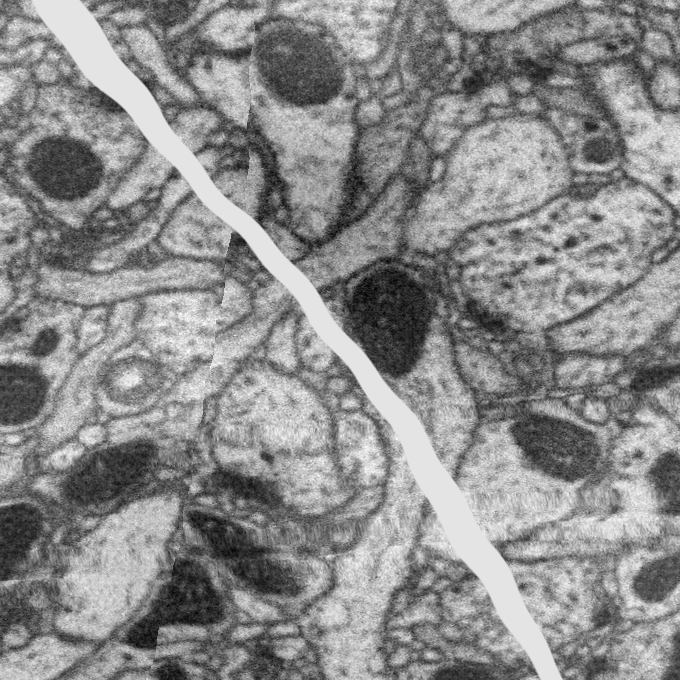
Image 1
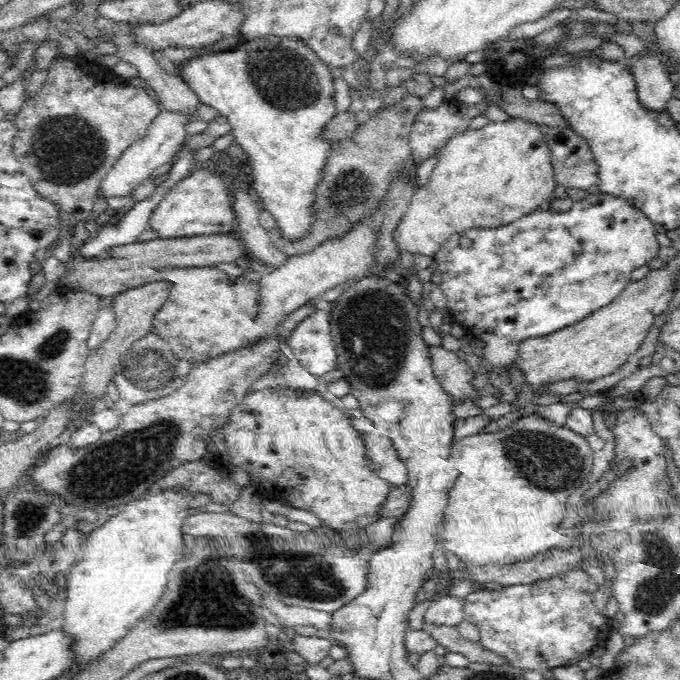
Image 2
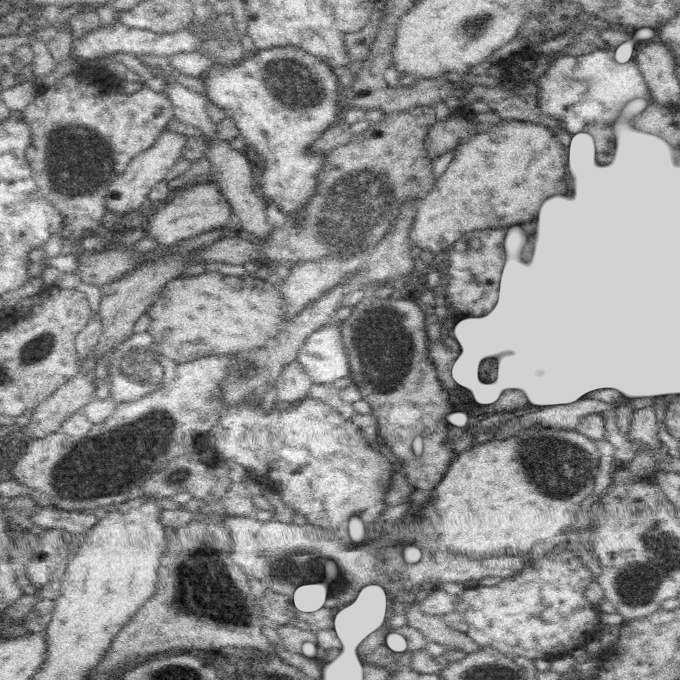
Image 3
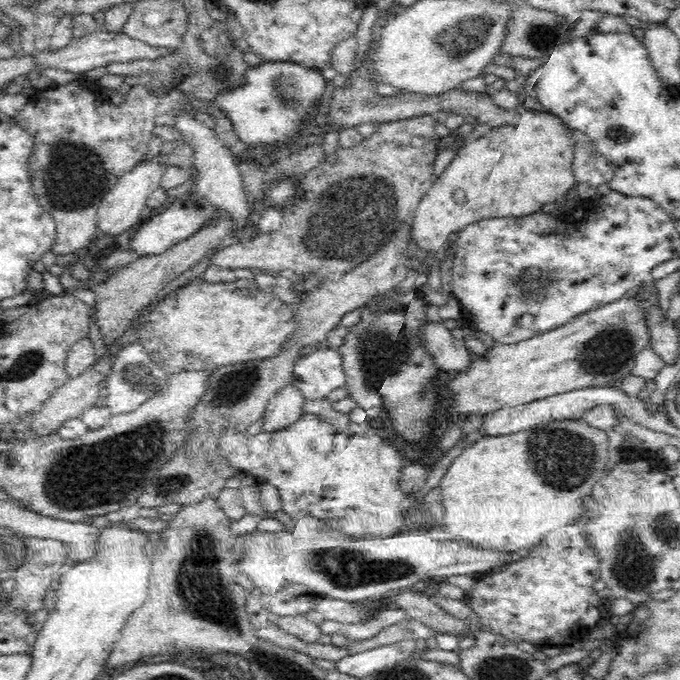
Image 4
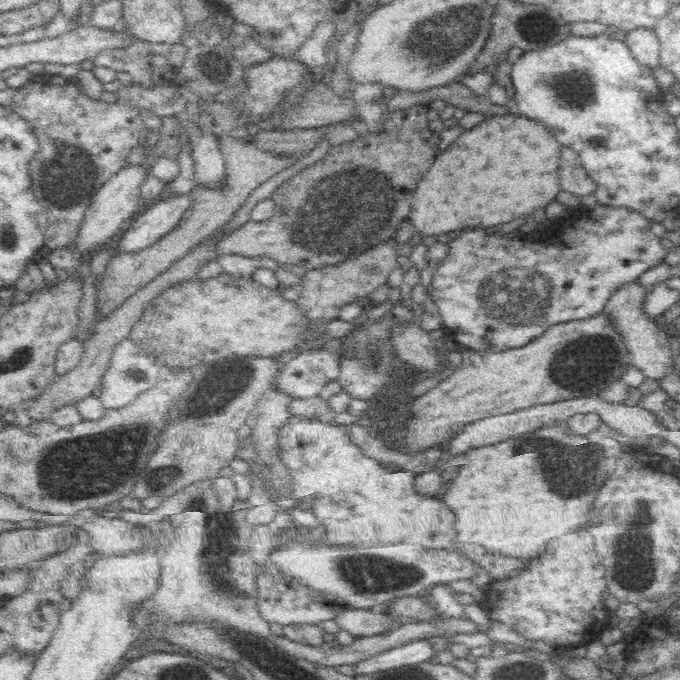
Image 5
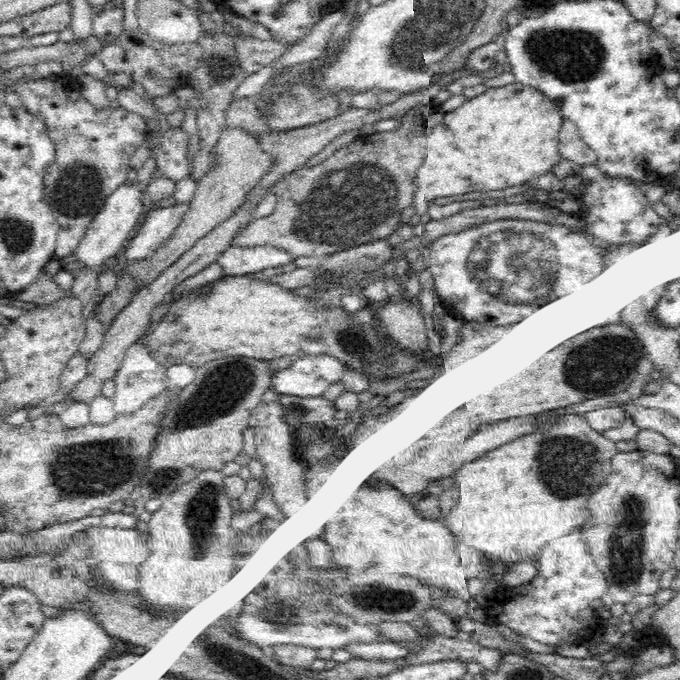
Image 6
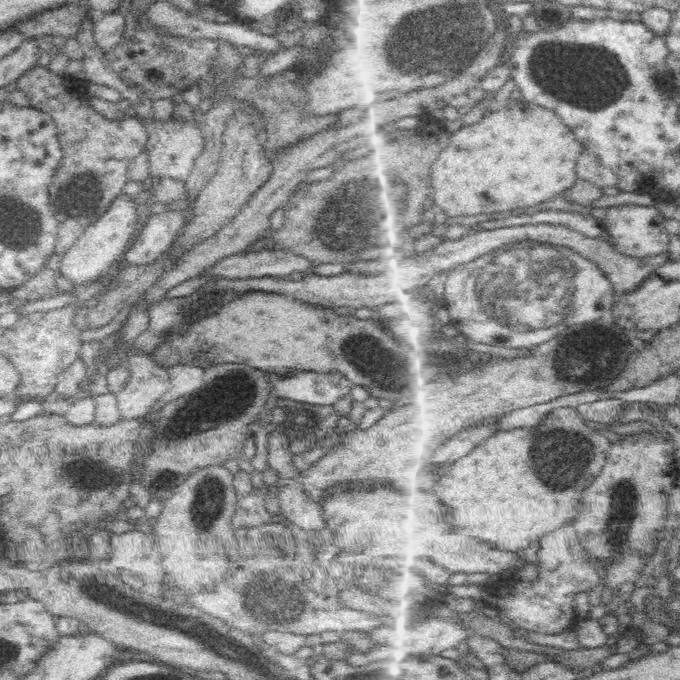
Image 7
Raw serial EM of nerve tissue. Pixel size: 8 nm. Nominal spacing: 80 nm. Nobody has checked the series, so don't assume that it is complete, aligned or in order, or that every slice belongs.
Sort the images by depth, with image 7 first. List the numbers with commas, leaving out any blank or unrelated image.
7, 6, 5, 4, 3, 2, 1

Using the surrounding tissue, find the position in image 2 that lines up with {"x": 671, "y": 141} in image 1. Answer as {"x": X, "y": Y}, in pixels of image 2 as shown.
{"x": 651, "y": 154}

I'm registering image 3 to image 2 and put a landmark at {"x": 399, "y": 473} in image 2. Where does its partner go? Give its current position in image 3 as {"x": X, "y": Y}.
{"x": 390, "y": 468}

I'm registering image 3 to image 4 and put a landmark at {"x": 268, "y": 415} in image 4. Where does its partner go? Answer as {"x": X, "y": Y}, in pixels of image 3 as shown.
{"x": 273, "y": 406}

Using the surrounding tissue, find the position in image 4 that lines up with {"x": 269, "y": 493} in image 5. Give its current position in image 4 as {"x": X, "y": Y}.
{"x": 276, "y": 501}

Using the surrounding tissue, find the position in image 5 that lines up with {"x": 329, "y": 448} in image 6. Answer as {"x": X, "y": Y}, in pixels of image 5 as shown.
{"x": 324, "y": 449}

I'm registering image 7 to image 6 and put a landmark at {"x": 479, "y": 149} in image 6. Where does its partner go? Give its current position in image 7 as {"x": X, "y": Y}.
{"x": 493, "y": 172}

